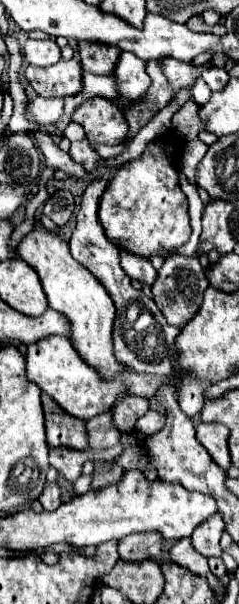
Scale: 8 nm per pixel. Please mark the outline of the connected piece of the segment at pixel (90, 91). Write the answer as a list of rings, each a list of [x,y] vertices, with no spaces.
[[[88,72],[88,74],[86,74],[84,90],[82,90],[80,94],[76,94],[76,96],[68,96],[68,98],[66,98],[64,114],[70,118],[70,116],[74,114],[74,110],[76,110],[82,102],[86,102],[86,100],[90,100],[90,98],[94,98],[94,96],[102,96],[102,98],[114,100],[114,102],[120,104],[122,108],[130,104],[130,102],[118,102],[114,78],[110,78],[110,76],[100,76],[100,74],[90,74],[90,72]]]

